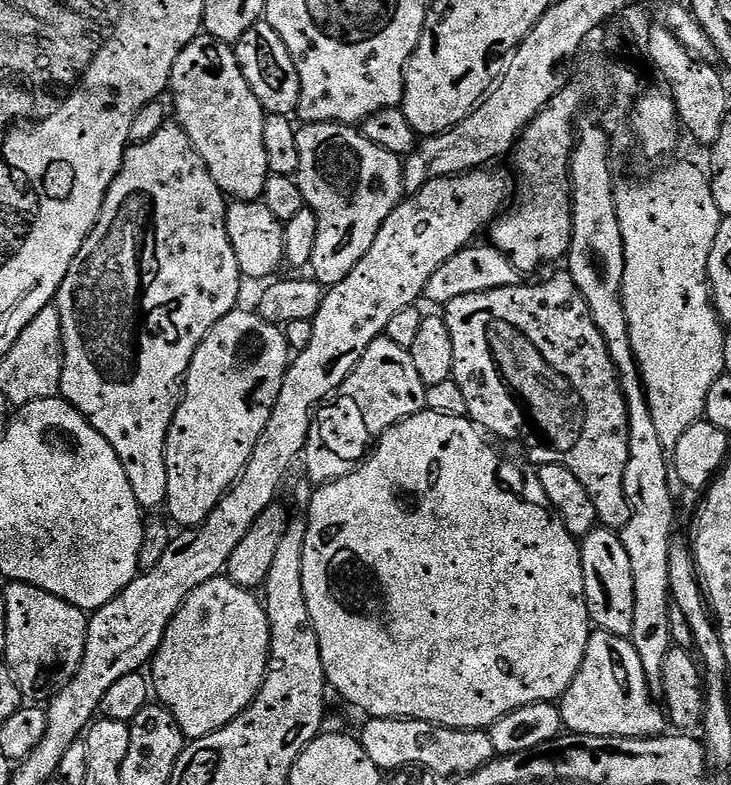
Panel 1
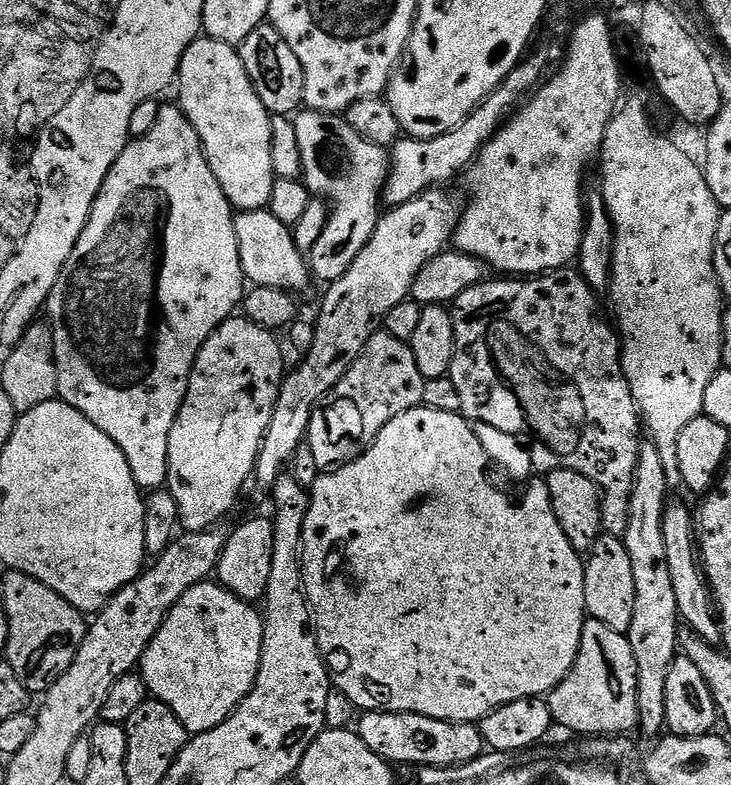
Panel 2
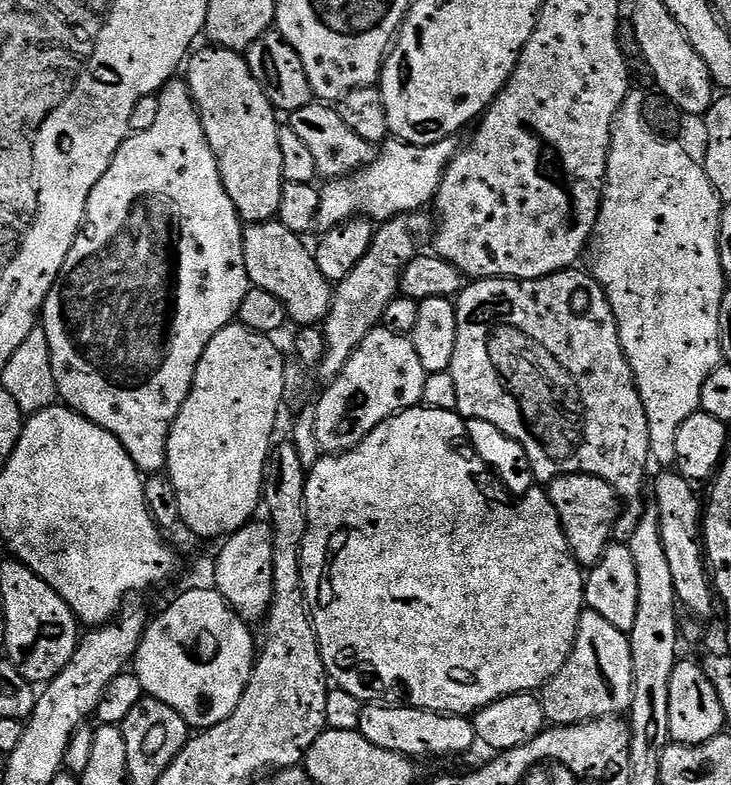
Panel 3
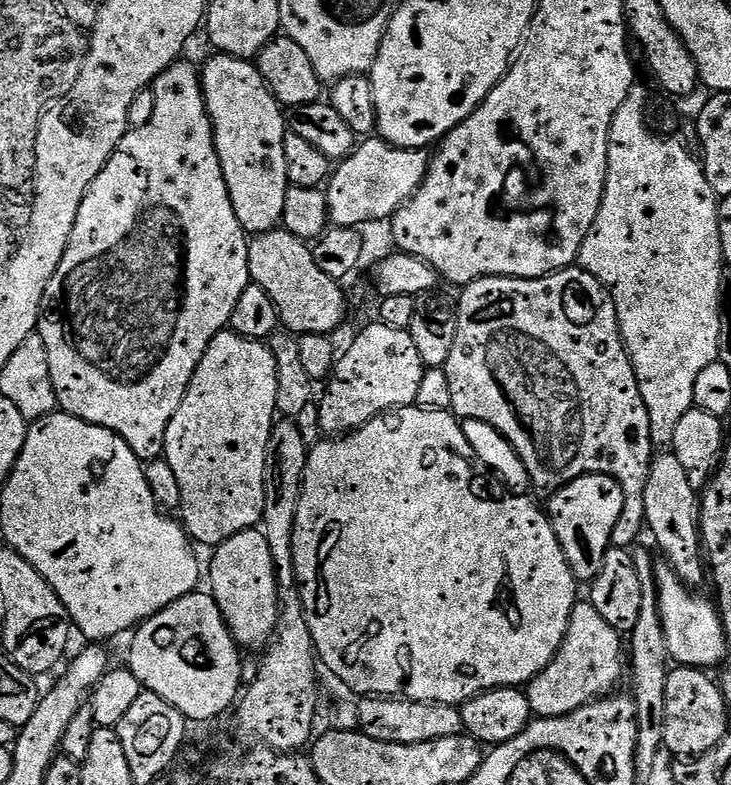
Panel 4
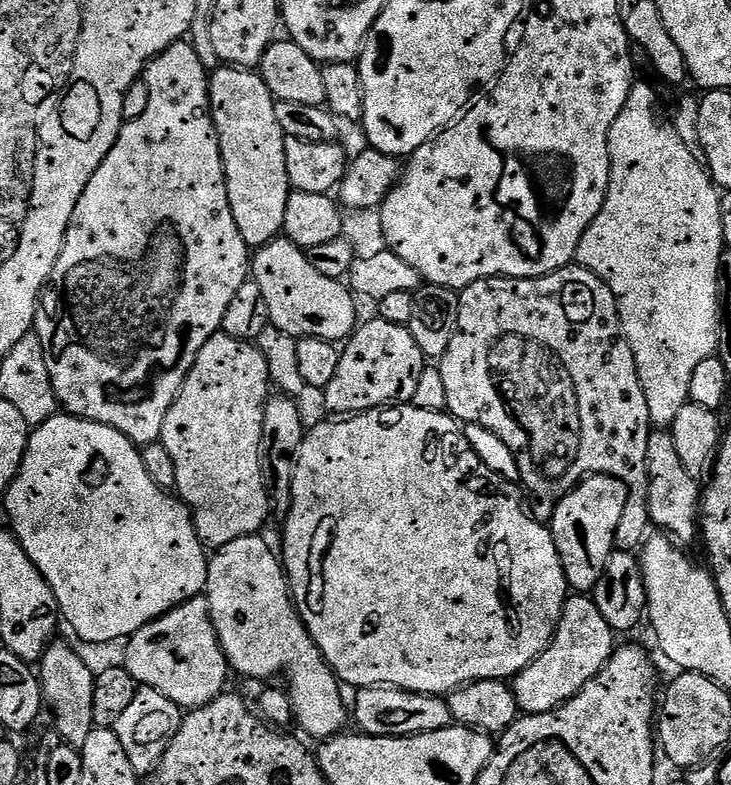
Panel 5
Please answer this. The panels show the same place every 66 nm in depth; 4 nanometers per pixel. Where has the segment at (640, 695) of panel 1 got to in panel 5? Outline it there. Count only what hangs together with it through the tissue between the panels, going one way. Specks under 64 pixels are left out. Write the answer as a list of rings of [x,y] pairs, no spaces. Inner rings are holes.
[[[588,594],[569,595],[554,638],[546,650],[542,650],[542,654],[538,654],[538,658],[534,658],[534,662],[511,681],[517,709],[526,716],[546,714],[574,698],[584,689],[586,682],[593,680],[608,665],[614,651],[612,639],[612,627],[606,618],[602,618],[602,610],[598,610],[595,599]]]

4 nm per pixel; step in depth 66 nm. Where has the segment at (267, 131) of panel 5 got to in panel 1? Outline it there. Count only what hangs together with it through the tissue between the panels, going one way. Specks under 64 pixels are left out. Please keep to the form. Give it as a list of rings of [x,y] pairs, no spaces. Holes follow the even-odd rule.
[[[207,34],[195,36],[190,46],[186,46],[182,54],[178,54],[178,62],[174,62],[171,96],[175,119],[186,130],[194,150],[198,150],[198,154],[206,162],[214,182],[225,197],[233,201],[259,201],[264,195],[264,187],[270,175],[266,162],[266,142],[262,142],[262,126],[266,113],[254,90],[250,90],[250,82],[246,82],[242,74],[233,45],[224,44]]]

